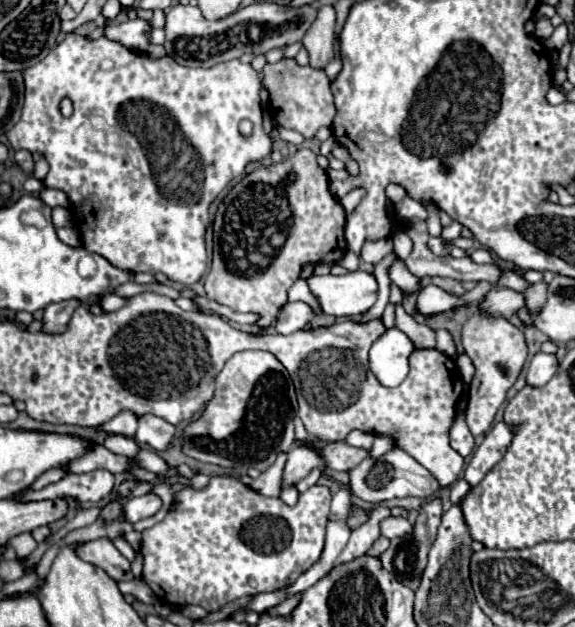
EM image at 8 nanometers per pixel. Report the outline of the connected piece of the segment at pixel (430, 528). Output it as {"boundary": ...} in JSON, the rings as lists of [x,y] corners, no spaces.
{"boundary":[[[435,497],[431,501],[425,501],[417,513],[417,521],[413,525],[413,533],[411,535],[405,535],[405,537],[397,537],[397,539],[391,539],[391,545],[387,547],[387,551],[381,555],[381,563],[383,567],[405,587],[417,591],[419,583],[421,583],[421,575],[423,575],[423,569],[427,565],[427,553],[435,541],[435,535],[437,535],[437,527],[441,523],[441,515],[443,515],[443,503],[441,503],[441,497]]]}

